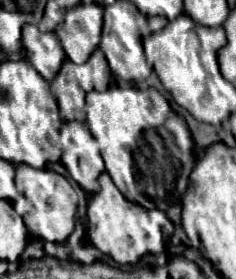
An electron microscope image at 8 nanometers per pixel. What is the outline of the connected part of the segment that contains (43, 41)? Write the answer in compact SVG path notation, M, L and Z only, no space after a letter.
M36 25L22 27L22 45L26 59L46 79L52 81L64 61L64 49L54 33L42 33Z

